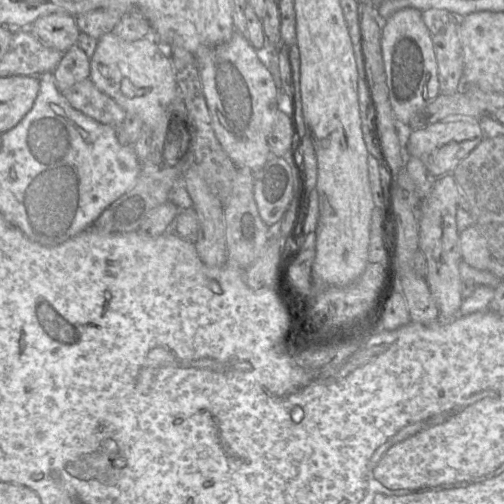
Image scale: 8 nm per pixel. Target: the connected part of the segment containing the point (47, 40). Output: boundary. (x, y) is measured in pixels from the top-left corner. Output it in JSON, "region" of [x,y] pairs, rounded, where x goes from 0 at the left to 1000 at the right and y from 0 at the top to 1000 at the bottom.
{"region":[[[109,26],[77,34],[58,58],[89,91],[123,105],[155,87],[159,60],[149,34],[133,28]]]}

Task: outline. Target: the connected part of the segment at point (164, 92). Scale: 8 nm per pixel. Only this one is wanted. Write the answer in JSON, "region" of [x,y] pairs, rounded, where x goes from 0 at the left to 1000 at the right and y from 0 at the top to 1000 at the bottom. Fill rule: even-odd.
{"region":[[[224,63],[200,71],[192,79],[192,93],[179,115],[179,153],[192,177],[220,192],[248,222],[258,222],[280,234],[286,248],[304,256],[327,226],[335,206],[353,190],[353,171],[339,115],[333,115],[315,95],[312,81],[284,75],[270,81],[246,79]],[[256,159],[268,175],[268,188],[256,192],[246,187],[242,167]]]}

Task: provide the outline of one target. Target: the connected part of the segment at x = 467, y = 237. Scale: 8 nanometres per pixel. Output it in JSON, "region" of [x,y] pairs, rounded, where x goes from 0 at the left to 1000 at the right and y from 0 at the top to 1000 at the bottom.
{"region":[[[937,444],[911,464],[915,512],[938,532],[968,538],[976,506],[962,472]]]}

